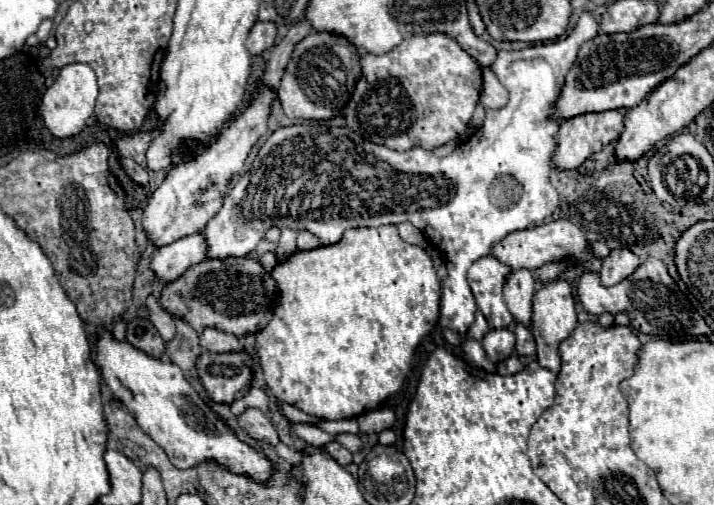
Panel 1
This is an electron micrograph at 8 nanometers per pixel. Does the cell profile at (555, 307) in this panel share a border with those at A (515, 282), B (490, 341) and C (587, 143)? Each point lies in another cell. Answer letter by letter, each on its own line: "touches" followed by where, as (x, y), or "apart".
A: touches (531, 306)
B: apart
C: apart

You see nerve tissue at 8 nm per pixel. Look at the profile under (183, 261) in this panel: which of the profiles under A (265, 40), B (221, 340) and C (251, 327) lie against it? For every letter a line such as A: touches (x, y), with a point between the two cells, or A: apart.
A: apart
B: apart
C: touches (185, 271)

